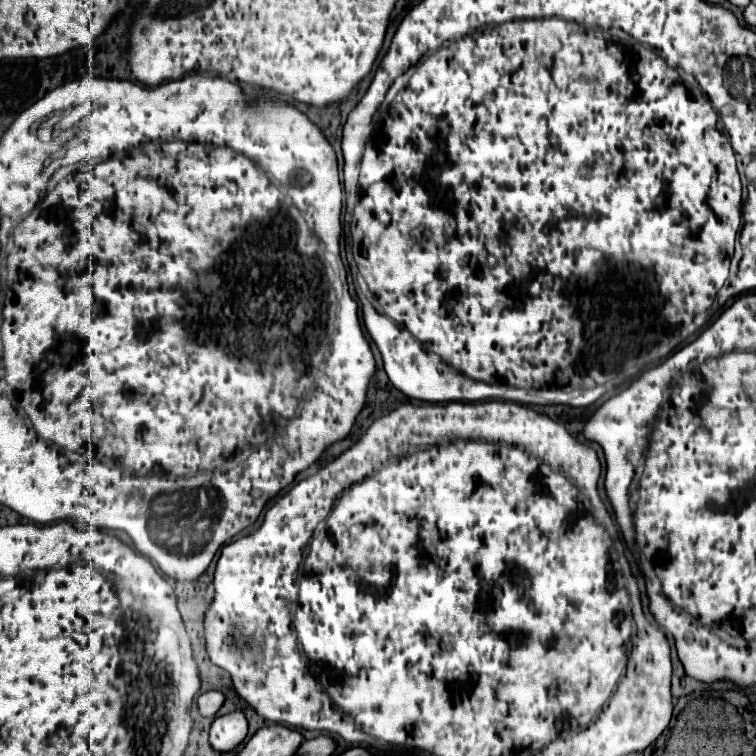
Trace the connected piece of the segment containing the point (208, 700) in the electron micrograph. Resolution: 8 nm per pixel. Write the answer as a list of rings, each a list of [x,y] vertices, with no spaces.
[[[205,692],[197,698],[197,708],[199,708],[199,714],[201,716],[215,716],[217,710],[221,708],[223,704],[223,694],[221,692]]]

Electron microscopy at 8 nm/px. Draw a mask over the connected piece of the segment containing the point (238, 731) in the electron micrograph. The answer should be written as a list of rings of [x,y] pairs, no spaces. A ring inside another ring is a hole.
[[[231,712],[215,718],[209,732],[209,744],[217,752],[235,750],[247,736],[247,720],[241,712]]]

